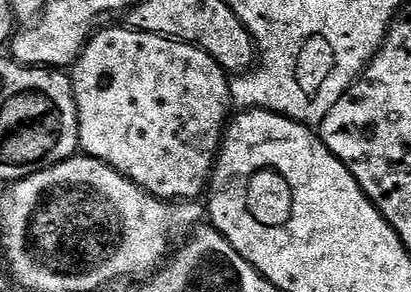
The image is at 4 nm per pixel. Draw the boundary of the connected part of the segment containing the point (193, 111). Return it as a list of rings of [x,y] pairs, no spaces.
[[[125,25],[106,27],[103,31],[95,30],[86,40],[85,47],[82,48],[77,61],[72,65],[72,82],[78,106],[78,145],[91,159],[99,159],[101,163],[107,163],[109,167],[116,169],[124,177],[128,177],[133,183],[144,188],[149,195],[155,195],[158,199],[194,201],[199,198],[198,194],[201,191],[203,194],[207,190],[218,157],[218,149],[222,146],[222,137],[232,115],[228,73],[211,55],[204,53],[199,47],[181,43],[179,39],[169,39],[156,33],[134,31]]]

